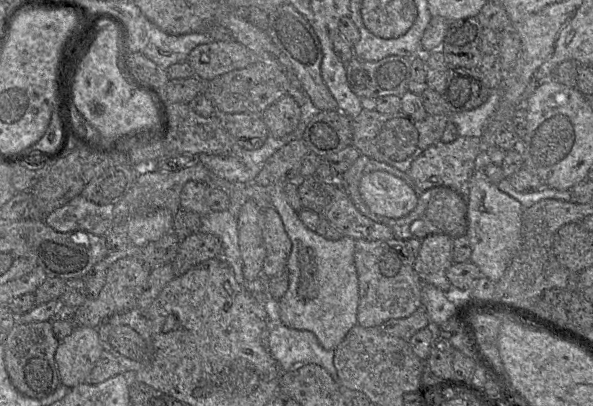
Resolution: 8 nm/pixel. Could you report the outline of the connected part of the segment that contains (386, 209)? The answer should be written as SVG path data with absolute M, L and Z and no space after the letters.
M384 171L365 173L360 180L359 192L371 212L392 219L407 216L419 200L404 180Z

